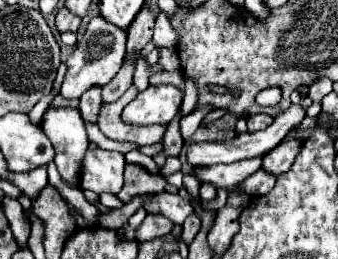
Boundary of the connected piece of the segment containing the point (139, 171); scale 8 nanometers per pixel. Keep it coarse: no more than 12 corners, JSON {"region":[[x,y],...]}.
{"region":[[126,164],[125,204],[136,194],[162,194],[168,180],[138,164]]}

